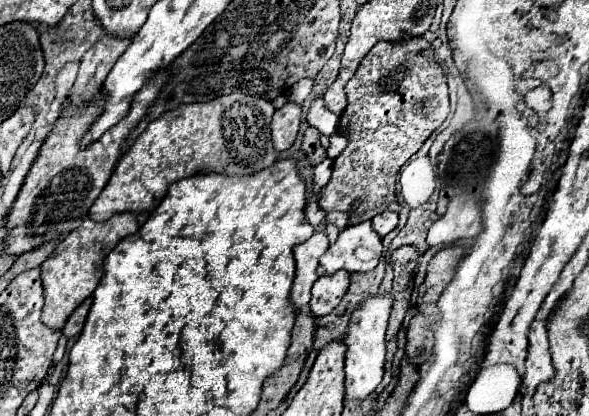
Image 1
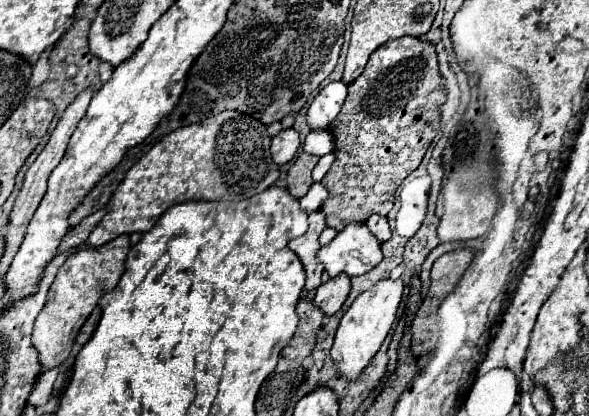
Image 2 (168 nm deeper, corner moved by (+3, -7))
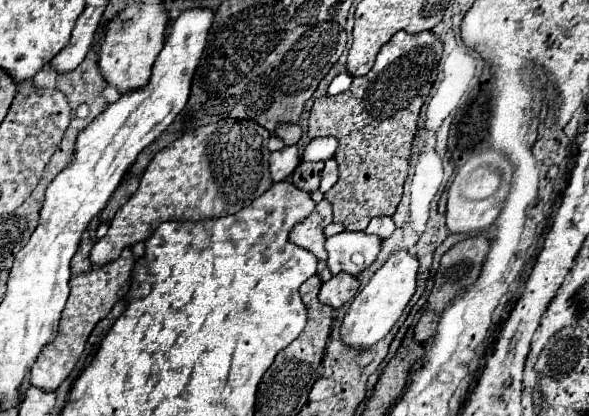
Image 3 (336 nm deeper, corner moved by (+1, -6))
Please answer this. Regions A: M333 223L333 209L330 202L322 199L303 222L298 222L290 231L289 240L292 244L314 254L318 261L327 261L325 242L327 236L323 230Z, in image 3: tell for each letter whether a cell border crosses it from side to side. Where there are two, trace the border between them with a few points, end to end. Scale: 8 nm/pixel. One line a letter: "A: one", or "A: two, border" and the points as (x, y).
A: one

